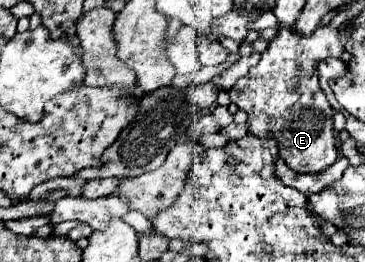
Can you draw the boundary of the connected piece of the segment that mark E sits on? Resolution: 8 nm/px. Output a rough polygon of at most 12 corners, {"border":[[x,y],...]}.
{"border":[[281,26],[231,102],[293,172],[337,160],[321,58],[347,36]]}

